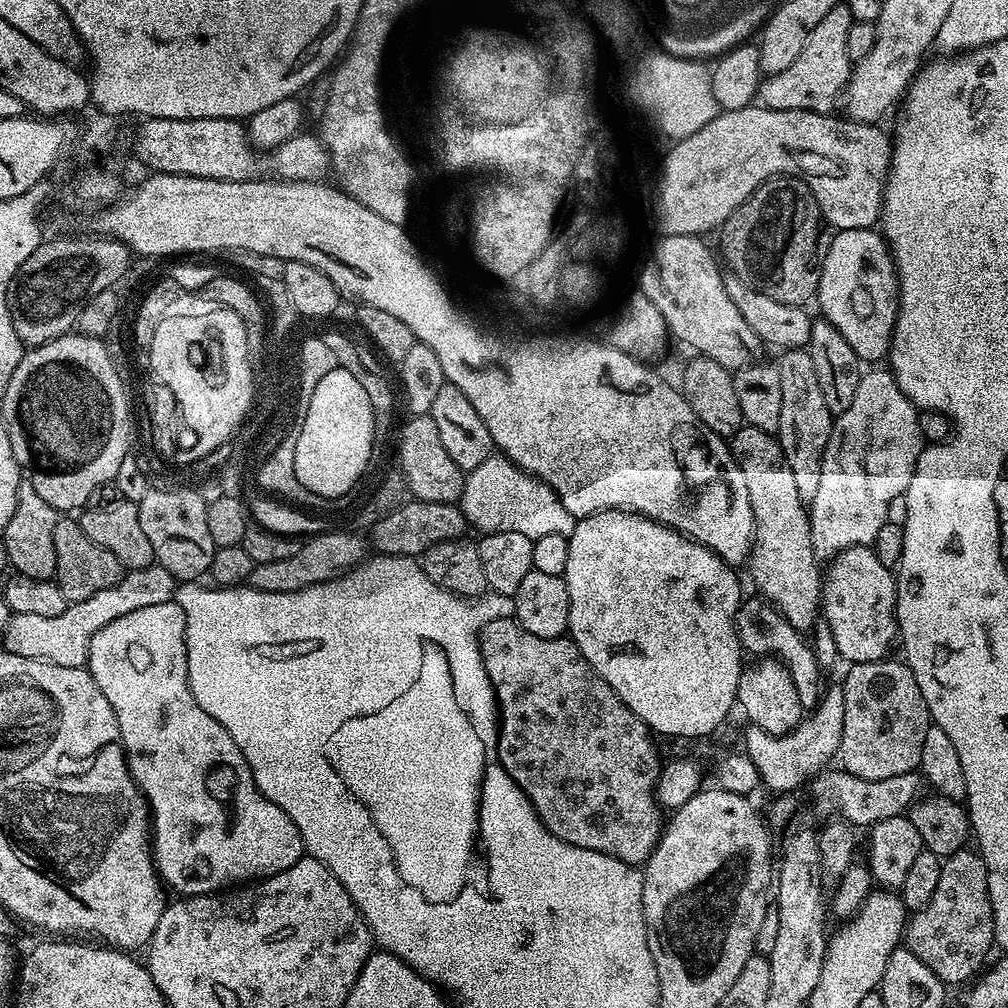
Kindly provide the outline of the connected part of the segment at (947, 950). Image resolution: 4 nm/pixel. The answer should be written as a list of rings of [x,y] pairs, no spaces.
[[[968,851],[955,852],[941,863],[942,875],[938,877],[934,898],[911,913],[906,924],[906,947],[918,954],[946,986],[967,985],[985,967],[984,959],[988,951],[993,951],[996,942],[988,893],[988,868],[979,851]]]

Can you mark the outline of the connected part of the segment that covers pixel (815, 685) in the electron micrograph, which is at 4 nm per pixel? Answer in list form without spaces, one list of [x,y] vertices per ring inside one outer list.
[[[755,598],[745,599],[736,611],[736,633],[740,635],[740,647],[752,658],[772,657],[786,666],[790,678],[794,678],[794,686],[798,686],[798,698],[805,710],[817,707],[822,696],[820,675],[822,669],[816,661],[809,637],[801,629],[790,626],[784,615],[772,606],[769,600]]]

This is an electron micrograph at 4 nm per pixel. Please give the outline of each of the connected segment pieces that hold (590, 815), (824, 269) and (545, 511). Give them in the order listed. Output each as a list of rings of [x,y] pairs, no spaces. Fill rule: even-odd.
[[[509,618],[491,620],[480,633],[479,641],[482,662],[486,666],[486,674],[492,683],[498,705],[500,741],[496,749],[500,751],[500,765],[504,767],[506,774],[510,774],[510,778],[514,778],[514,782],[526,794],[526,798],[530,798],[538,818],[548,827],[550,834],[554,834],[562,842],[616,856],[627,864],[643,865],[655,850],[662,831],[662,809],[656,803],[656,779],[660,777],[662,759],[660,760],[659,754],[656,753],[657,737],[652,729],[646,722],[642,722],[642,718],[638,718],[638,714],[634,714],[634,710],[630,710],[630,706],[626,706],[626,702],[622,702],[622,698],[618,698],[618,694],[614,694],[611,686],[589,666],[582,650],[578,650],[578,646],[567,635],[558,638],[538,638],[538,634],[530,634],[517,620]]]
[[[876,228],[839,230],[828,244],[828,253],[819,261],[820,281],[815,299],[820,300],[823,319],[831,322],[842,338],[850,342],[861,362],[880,362],[892,351],[892,335],[900,309],[900,281],[896,278],[896,262],[888,249],[888,242]]]
[[[493,454],[482,462],[473,472],[464,478],[464,489],[458,501],[469,525],[473,529],[481,528],[481,533],[490,532],[524,532],[530,537],[542,534],[562,534],[568,536],[568,528],[560,528],[560,512],[568,516],[568,520],[578,517],[570,514],[566,506],[554,494],[554,490],[546,482],[542,482],[529,472],[521,470],[517,464],[511,464],[502,454]]]

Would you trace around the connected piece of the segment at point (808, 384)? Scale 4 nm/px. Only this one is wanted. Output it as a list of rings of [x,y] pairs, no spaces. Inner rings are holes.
[[[789,348],[778,360],[782,380],[782,410],[778,419],[778,439],[790,462],[798,494],[810,498],[818,494],[822,479],[822,458],[830,442],[834,413],[826,406],[822,385],[818,383],[818,370],[814,370],[811,351],[804,348]]]

